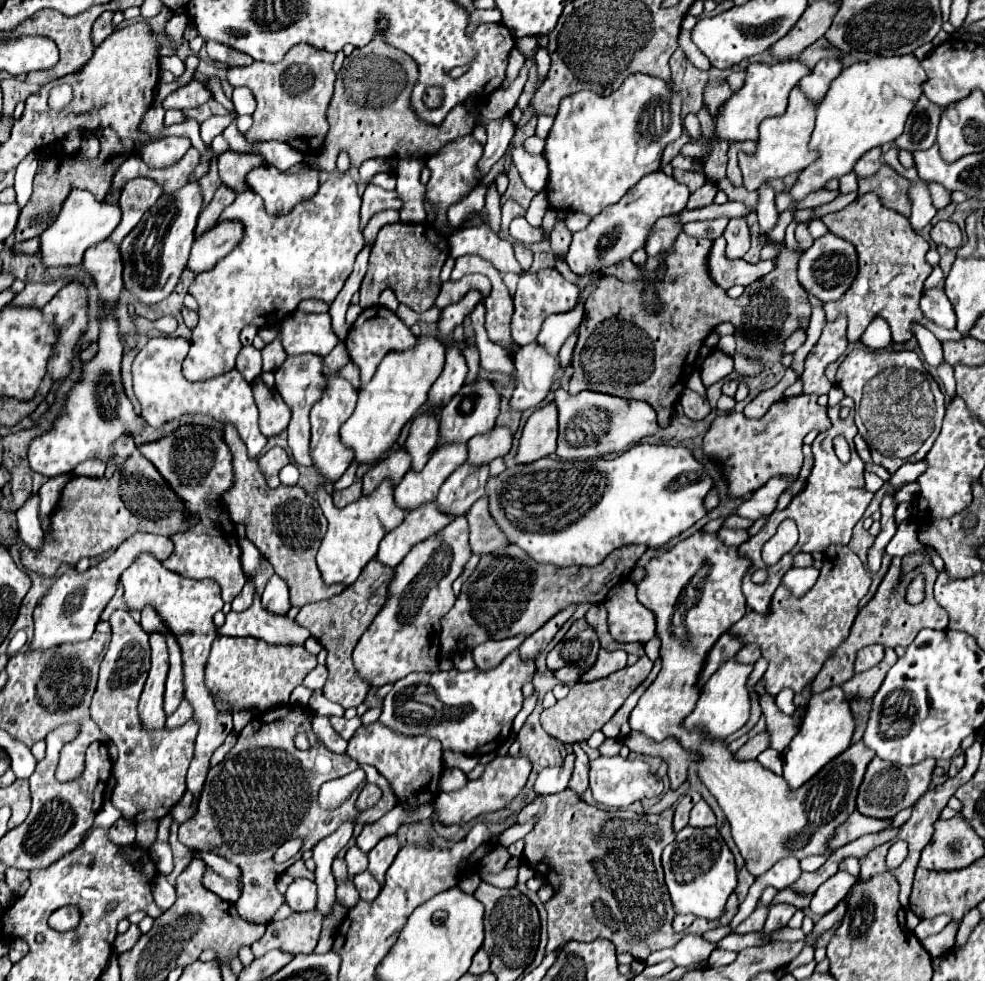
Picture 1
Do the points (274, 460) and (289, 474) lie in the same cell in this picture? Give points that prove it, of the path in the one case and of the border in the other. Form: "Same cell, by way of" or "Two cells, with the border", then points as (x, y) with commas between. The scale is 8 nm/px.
Two cells, with the border (281, 485), (279, 477), (280, 470), (285, 465), (288, 465), (291, 461)

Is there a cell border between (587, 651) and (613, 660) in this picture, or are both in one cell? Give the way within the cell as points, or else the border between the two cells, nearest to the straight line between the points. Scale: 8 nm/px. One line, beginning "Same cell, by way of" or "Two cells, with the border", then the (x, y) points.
Two cells, with the border (584, 670), (589, 670), (595, 664), (600, 648), (602, 648)

